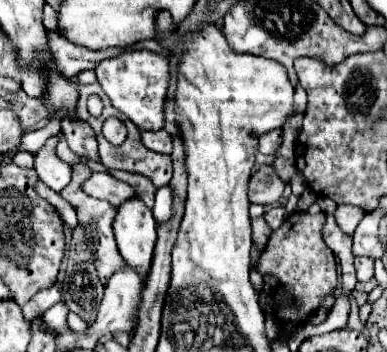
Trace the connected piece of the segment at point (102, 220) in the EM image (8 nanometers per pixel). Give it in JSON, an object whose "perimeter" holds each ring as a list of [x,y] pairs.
{"perimeter":[[[76,164],[74,166],[74,172],[72,172],[72,182],[60,192],[78,212],[78,222],[80,224],[86,224],[86,228],[90,228],[90,246],[94,248],[94,254],[96,254],[96,268],[98,268],[98,274],[100,274],[100,280],[102,284],[106,284],[106,280],[110,278],[110,272],[116,272],[118,270],[118,264],[122,264],[122,256],[116,248],[116,240],[114,240],[114,232],[112,232],[112,220],[116,216],[116,208],[104,200],[96,200],[96,198],[90,198],[88,194],[82,192],[80,184],[86,176],[90,176],[90,168],[86,164]]]}

